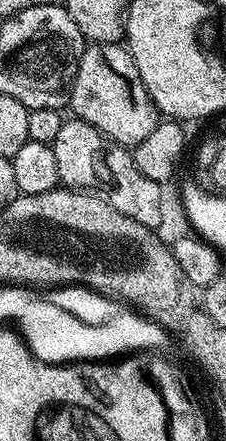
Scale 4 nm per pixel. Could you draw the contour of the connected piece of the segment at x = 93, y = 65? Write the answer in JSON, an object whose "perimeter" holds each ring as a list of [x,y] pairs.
{"perimeter":[[[93,42],[85,45],[78,72],[72,81],[70,110],[84,119],[99,134],[125,148],[137,146],[150,132],[154,132],[158,111],[138,76],[138,68],[127,45],[120,42]]]}

